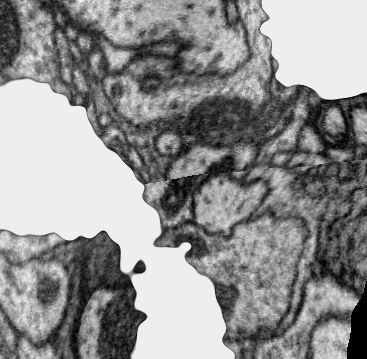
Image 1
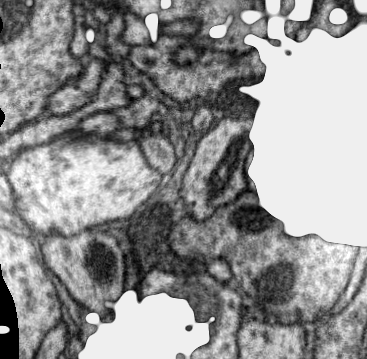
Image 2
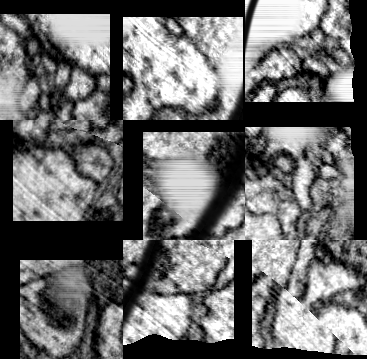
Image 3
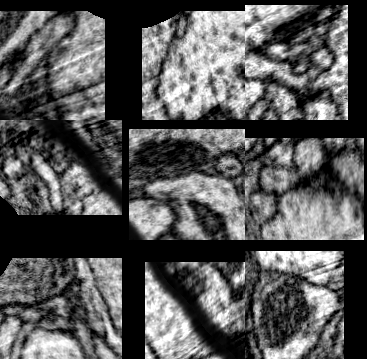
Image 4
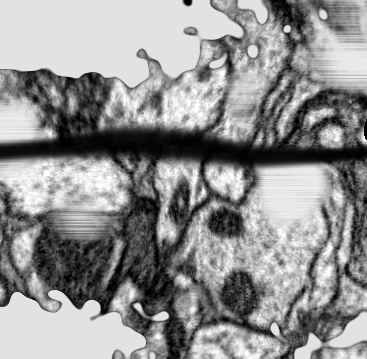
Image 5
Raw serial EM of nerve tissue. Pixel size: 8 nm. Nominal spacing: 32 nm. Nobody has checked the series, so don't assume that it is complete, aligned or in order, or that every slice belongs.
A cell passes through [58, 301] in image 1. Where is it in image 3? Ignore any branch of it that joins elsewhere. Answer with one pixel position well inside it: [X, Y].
[59, 328]

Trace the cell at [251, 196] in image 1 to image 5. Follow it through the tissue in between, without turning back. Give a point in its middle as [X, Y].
[221, 172]

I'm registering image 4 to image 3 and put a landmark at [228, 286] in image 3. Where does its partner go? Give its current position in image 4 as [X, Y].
[115, 352]

